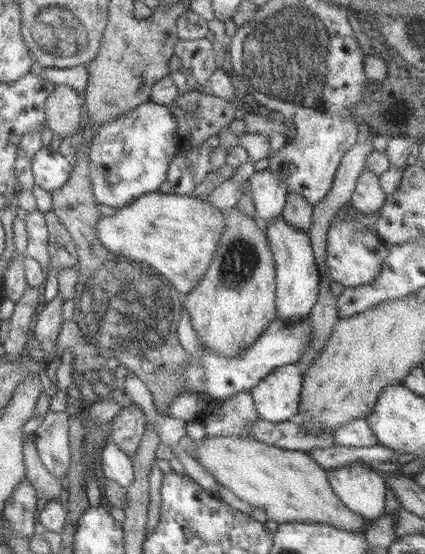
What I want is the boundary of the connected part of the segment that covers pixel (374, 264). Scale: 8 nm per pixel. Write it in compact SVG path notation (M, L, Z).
M347 215L343 221L332 222L328 234L328 273L333 281L340 283L344 288L357 288L377 280L389 256L390 246L377 235L361 227Z

